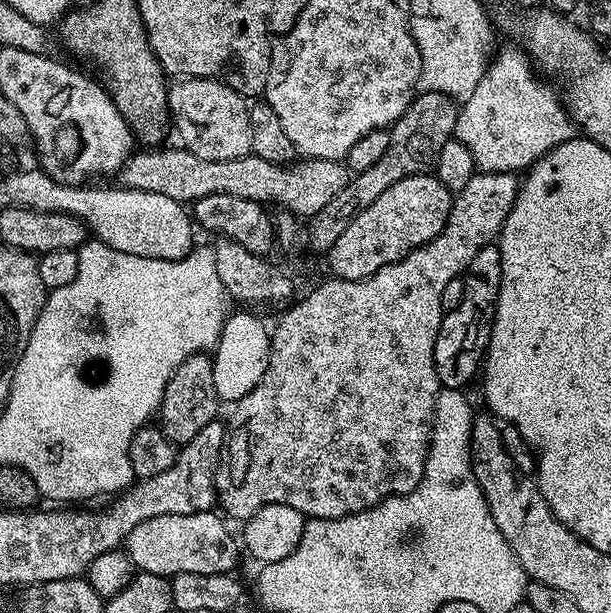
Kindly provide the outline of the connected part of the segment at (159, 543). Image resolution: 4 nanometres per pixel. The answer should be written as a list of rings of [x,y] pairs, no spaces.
[[[215,511],[199,512],[198,514],[162,514],[158,518],[138,522],[138,526],[134,526],[134,530],[130,530],[130,534],[124,539],[122,548],[131,558],[133,569],[141,572],[169,578],[176,576],[179,572],[189,572],[190,574],[231,573],[236,559],[242,556],[242,548],[237,537],[236,540],[232,537],[227,523],[229,524],[229,521]]]

